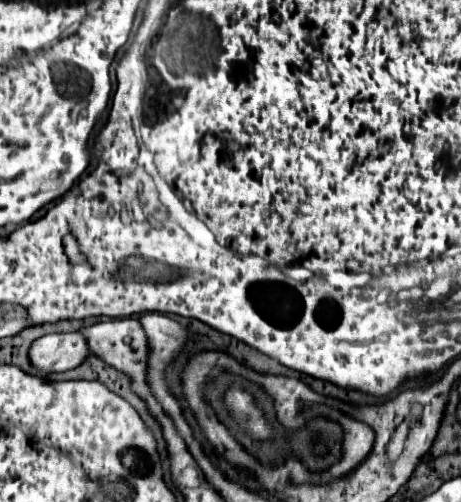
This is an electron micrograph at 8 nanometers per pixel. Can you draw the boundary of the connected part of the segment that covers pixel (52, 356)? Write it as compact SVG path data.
M76 333L44 335L30 347L30 361L42 371L68 371L84 363L90 355L86 337Z

